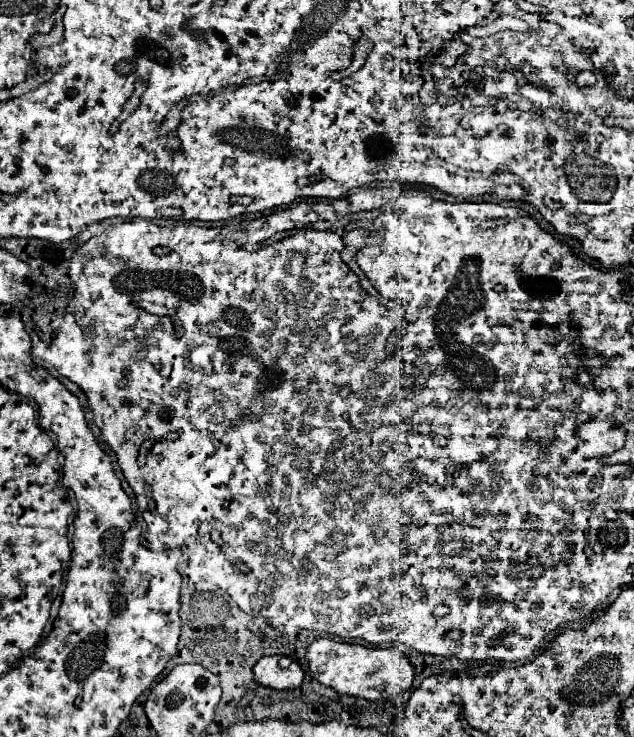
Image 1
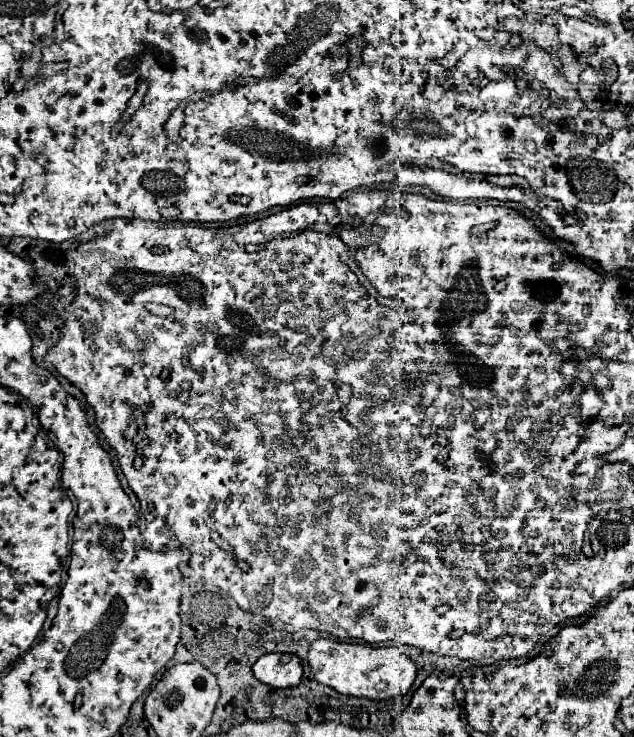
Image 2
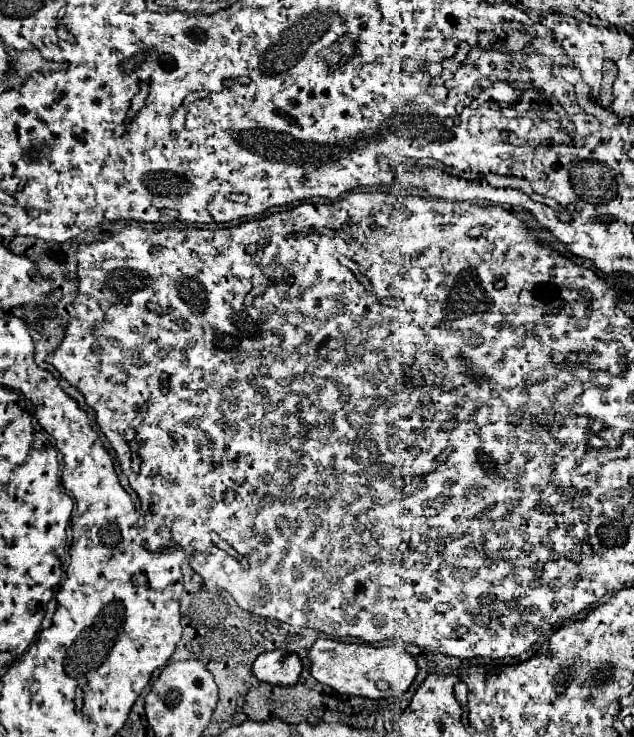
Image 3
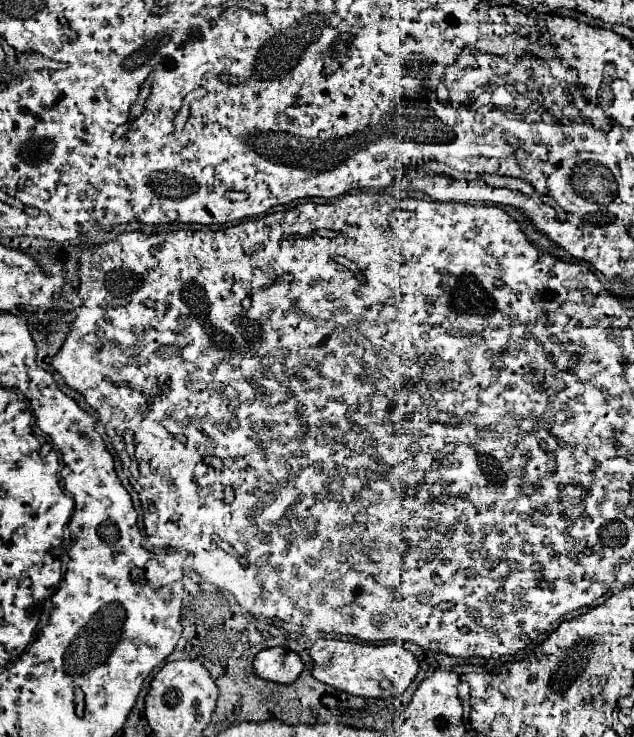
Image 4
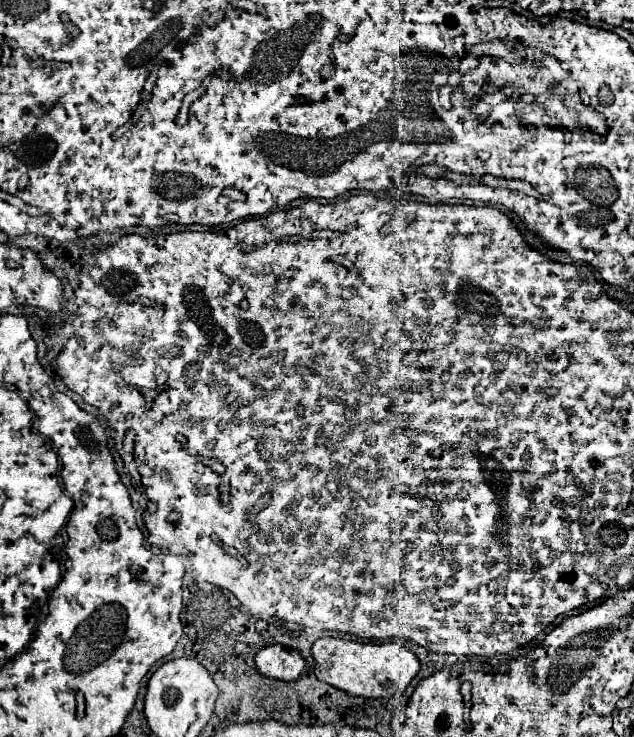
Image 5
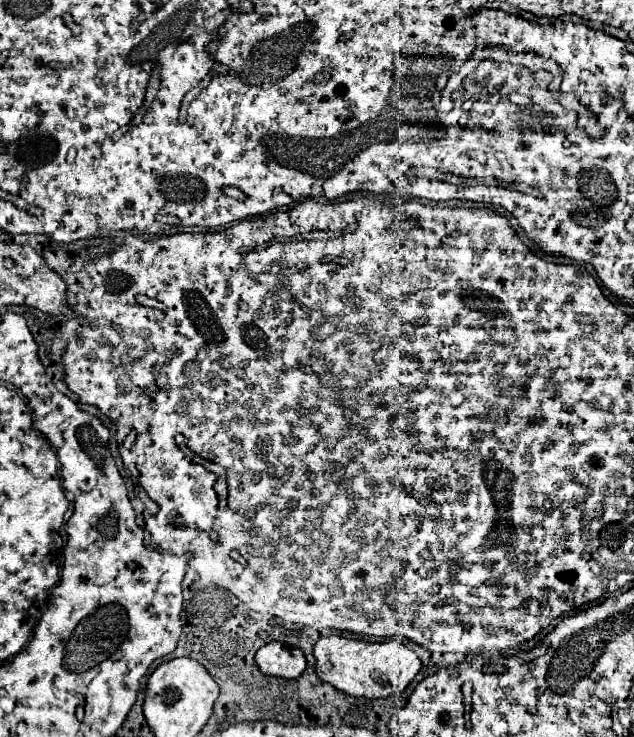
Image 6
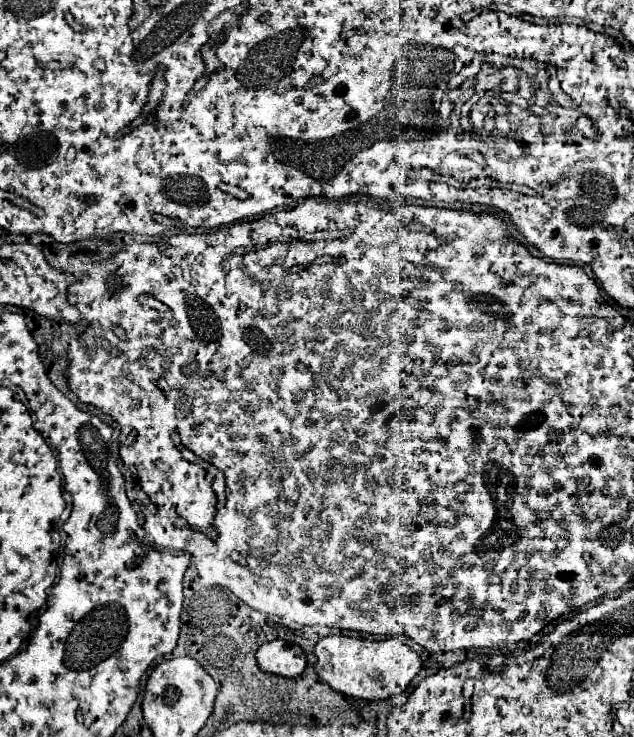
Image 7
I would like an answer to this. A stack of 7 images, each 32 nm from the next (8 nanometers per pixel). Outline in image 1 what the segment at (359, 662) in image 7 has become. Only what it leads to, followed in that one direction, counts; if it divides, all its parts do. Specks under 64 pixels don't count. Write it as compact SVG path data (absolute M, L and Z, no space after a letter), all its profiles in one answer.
M318 638L310 644L306 660L310 664L312 676L320 684L330 686L340 694L360 696L366 700L380 700L402 694L412 686L414 680L414 666L398 648L366 648L342 640Z

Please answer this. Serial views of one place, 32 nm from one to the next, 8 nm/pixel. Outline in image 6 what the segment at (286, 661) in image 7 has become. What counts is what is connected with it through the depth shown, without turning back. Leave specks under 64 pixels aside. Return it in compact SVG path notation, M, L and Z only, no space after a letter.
M270 642L256 652L256 664L264 674L292 680L304 672L306 658L300 648L282 642Z

